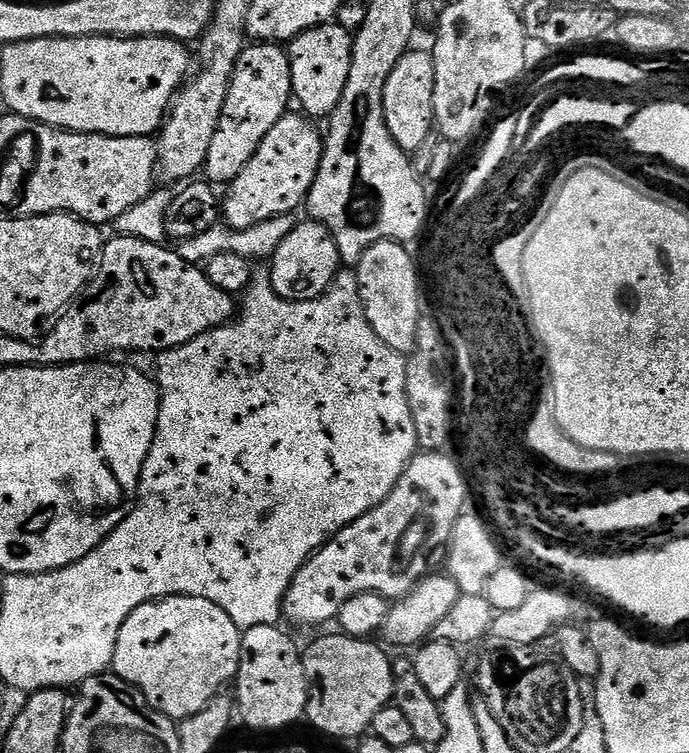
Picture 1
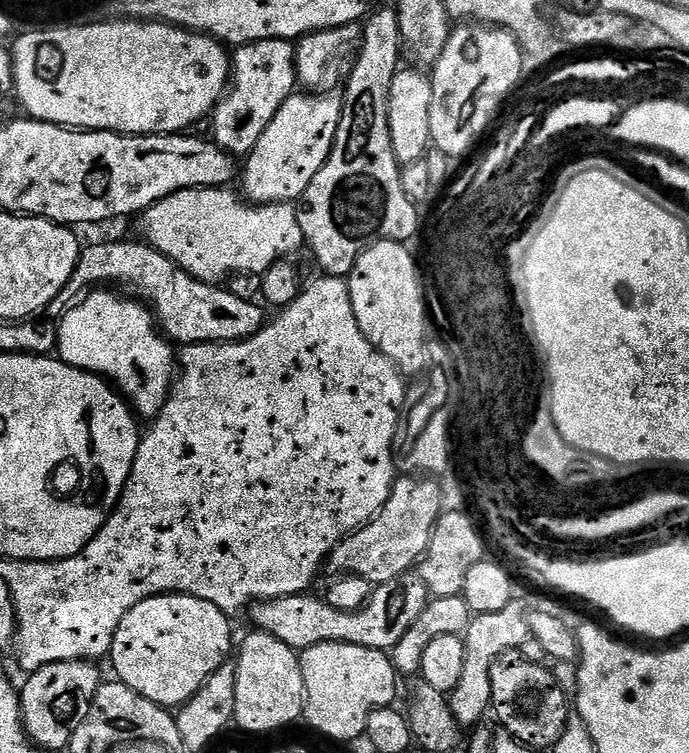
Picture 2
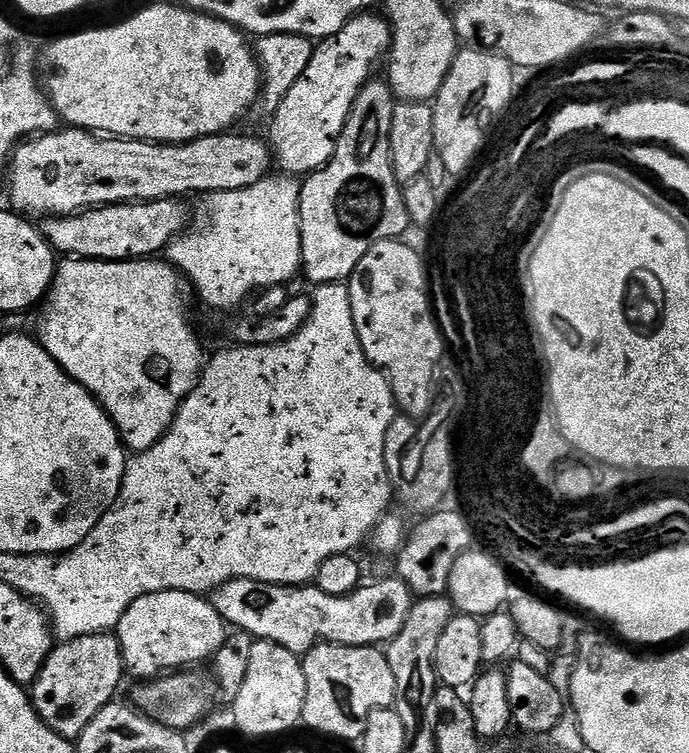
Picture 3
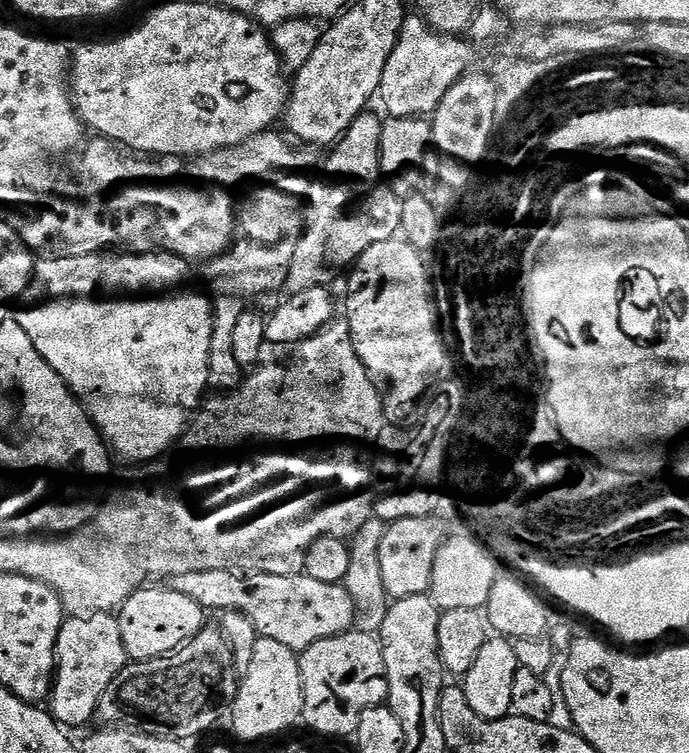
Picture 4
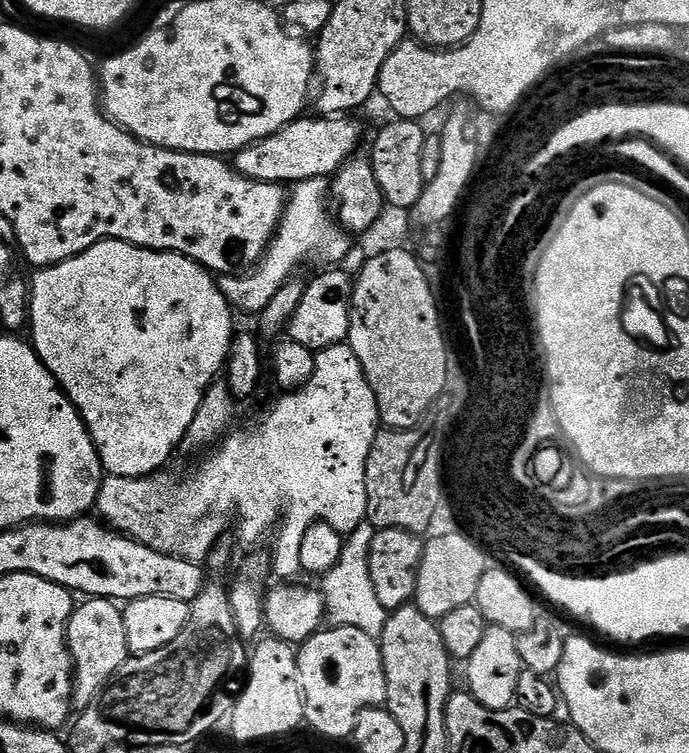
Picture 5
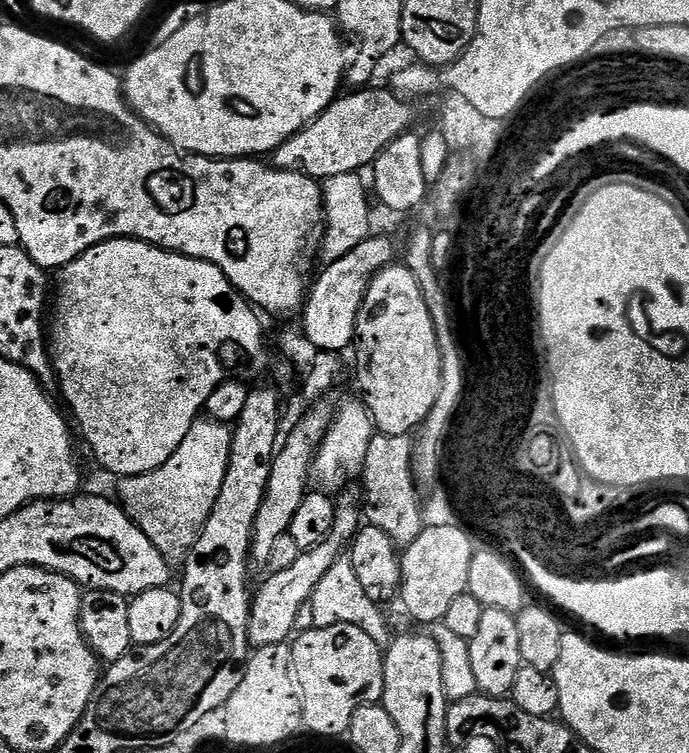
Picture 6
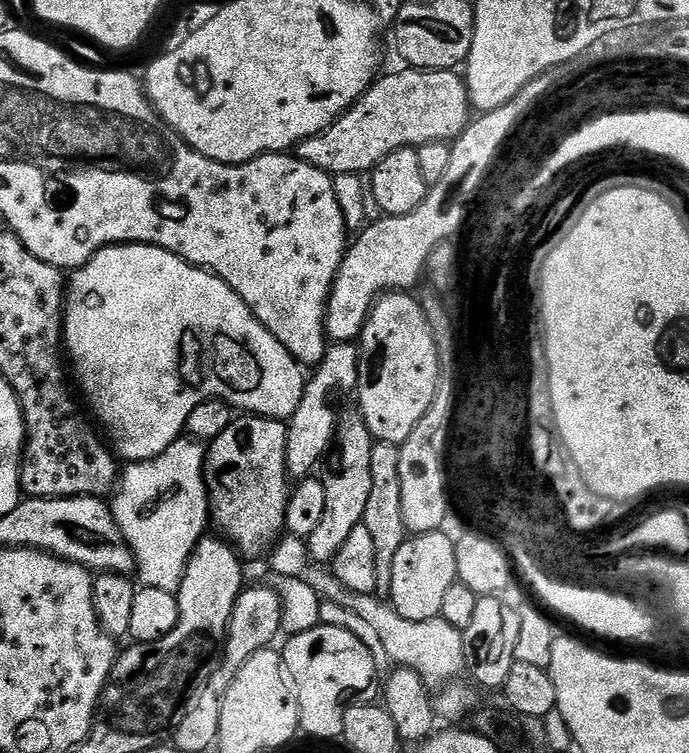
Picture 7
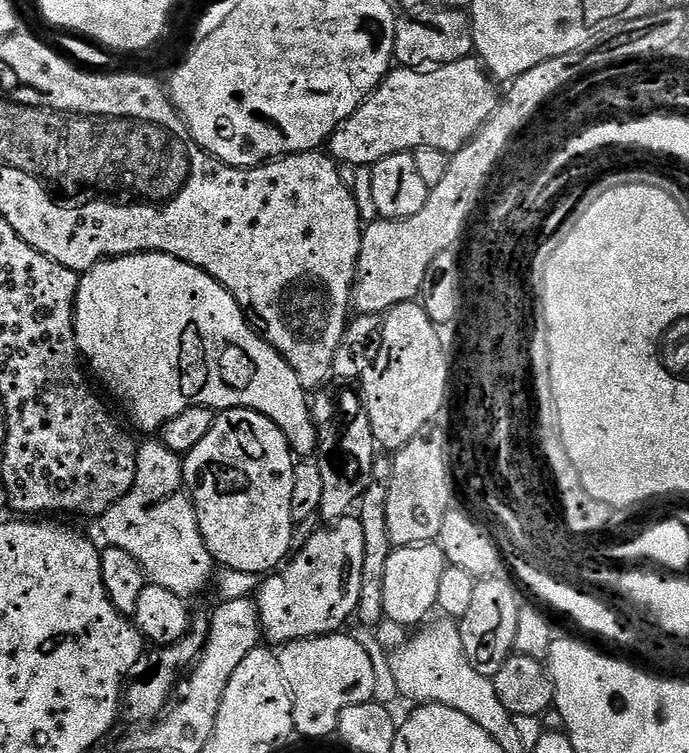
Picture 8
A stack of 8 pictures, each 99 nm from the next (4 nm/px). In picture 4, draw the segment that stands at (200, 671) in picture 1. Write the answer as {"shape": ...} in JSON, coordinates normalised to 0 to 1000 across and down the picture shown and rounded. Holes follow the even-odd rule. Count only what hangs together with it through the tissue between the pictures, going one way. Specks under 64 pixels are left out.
{"shape":[[[210,778],[171,810],[171,822],[177,831],[177,853],[186,865],[186,875],[192,879],[226,876],[231,871],[247,871],[261,865],[261,859],[274,853],[299,833],[299,810],[282,799],[282,794],[270,794],[270,789],[258,789],[247,778]]]}

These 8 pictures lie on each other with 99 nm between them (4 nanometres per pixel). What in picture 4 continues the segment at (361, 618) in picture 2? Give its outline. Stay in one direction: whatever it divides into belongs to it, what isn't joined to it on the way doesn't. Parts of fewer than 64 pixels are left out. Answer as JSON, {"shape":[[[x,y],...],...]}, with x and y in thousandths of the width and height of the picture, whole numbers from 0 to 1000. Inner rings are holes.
{"shape":[[[290,757],[287,762],[251,765],[247,772],[258,789],[282,794],[287,805],[303,814],[345,811],[367,827],[376,846],[398,847],[422,866],[440,869],[456,853],[512,838],[518,827],[517,801],[498,776],[460,773],[444,764],[380,762],[379,760],[335,760],[334,757]]]}

